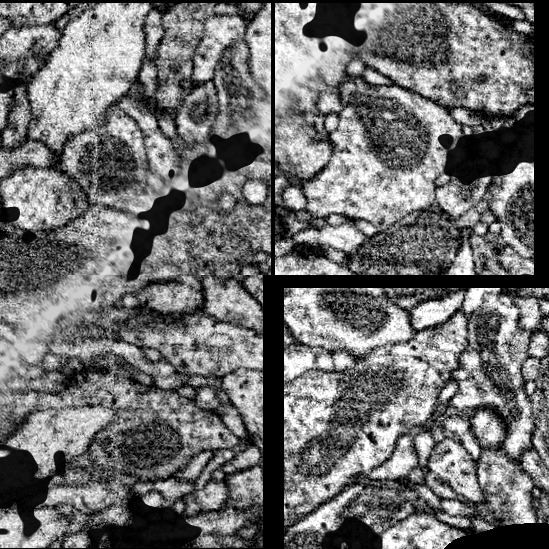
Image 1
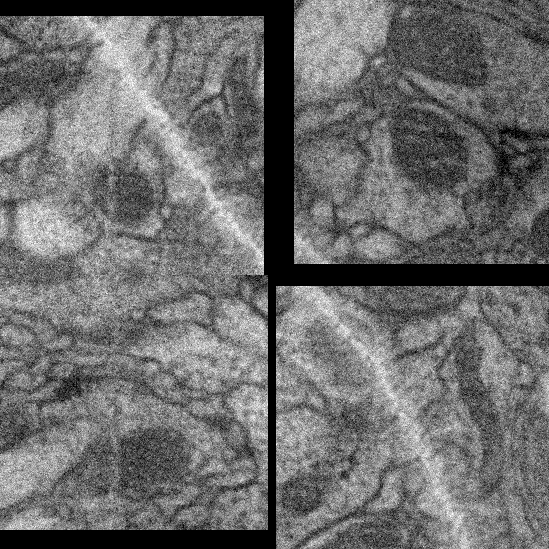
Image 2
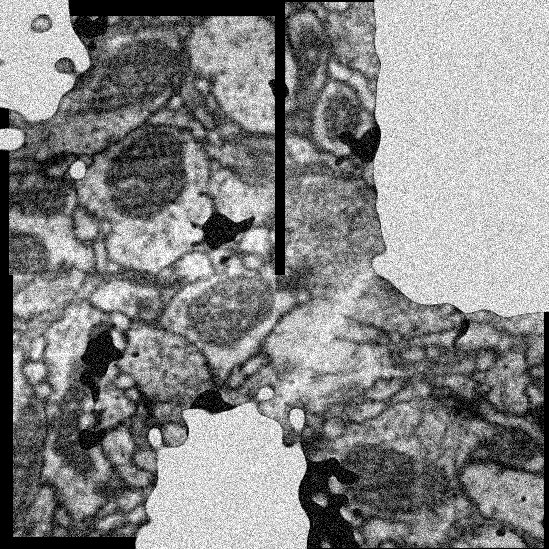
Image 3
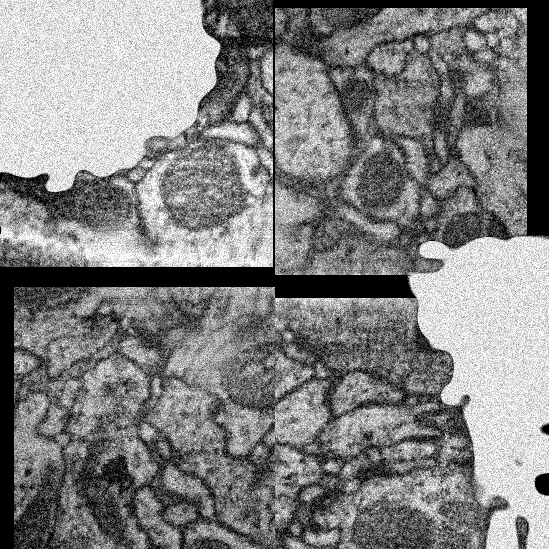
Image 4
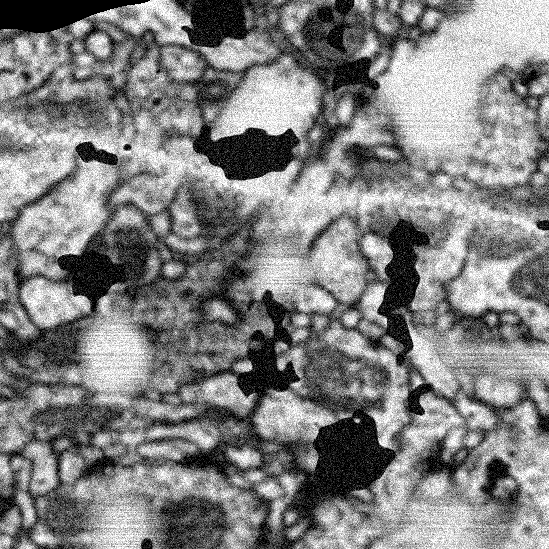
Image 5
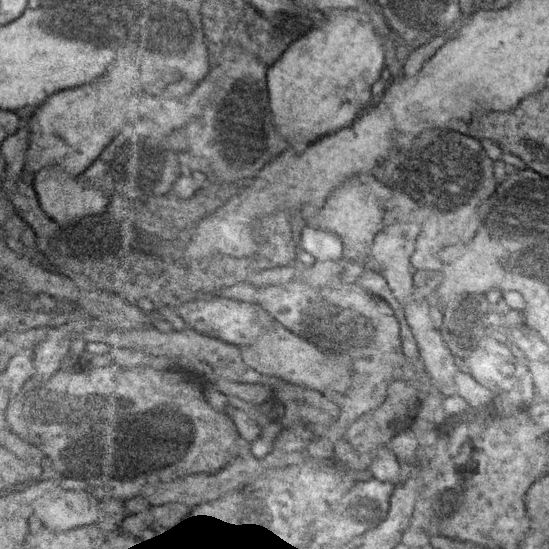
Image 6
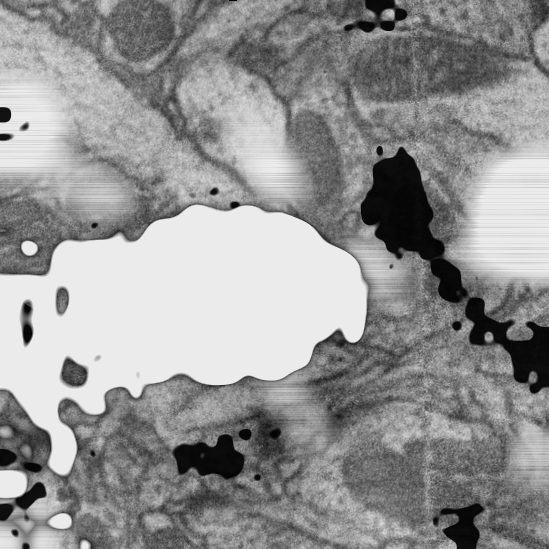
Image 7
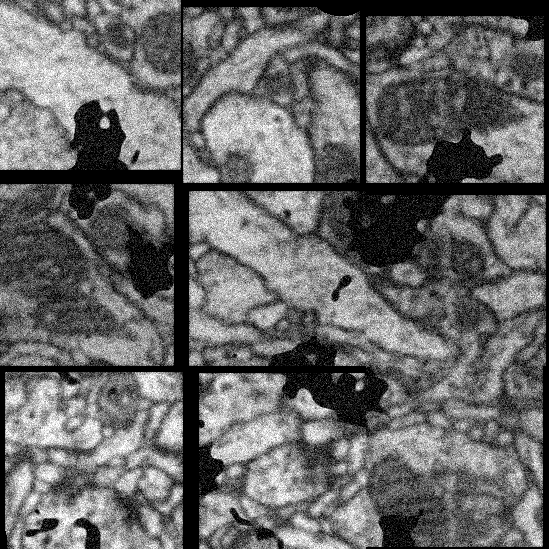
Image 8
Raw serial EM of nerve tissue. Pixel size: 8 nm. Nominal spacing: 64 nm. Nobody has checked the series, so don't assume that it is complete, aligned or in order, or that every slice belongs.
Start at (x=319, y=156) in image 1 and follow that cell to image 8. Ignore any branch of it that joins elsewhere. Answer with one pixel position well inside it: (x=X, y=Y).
(x=231, y=291)

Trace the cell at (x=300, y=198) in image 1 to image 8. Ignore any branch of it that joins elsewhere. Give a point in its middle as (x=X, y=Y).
(x=264, y=319)

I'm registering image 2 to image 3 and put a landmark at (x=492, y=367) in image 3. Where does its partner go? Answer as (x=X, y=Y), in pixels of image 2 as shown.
(x=41, y=346)

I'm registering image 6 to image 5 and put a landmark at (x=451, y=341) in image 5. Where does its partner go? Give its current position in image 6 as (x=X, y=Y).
(x=449, y=306)

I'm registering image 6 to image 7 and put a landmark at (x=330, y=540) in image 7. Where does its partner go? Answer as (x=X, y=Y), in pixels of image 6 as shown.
(x=203, y=500)

